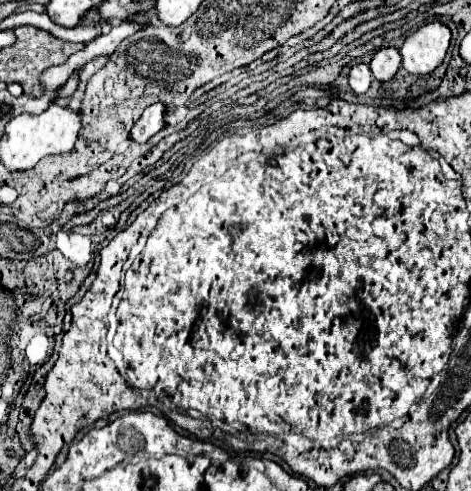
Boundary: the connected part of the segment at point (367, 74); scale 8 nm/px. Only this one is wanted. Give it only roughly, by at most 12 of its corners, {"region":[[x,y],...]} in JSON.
{"region":[[368,65],[350,69],[348,81],[356,95],[368,91],[374,81]]}

